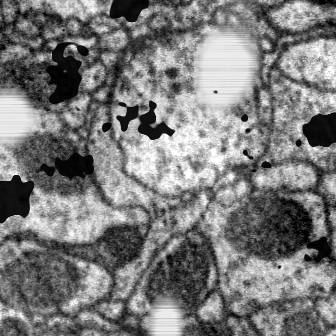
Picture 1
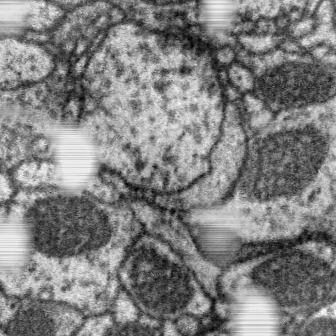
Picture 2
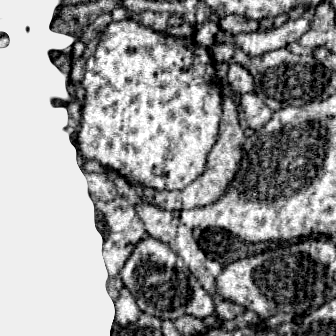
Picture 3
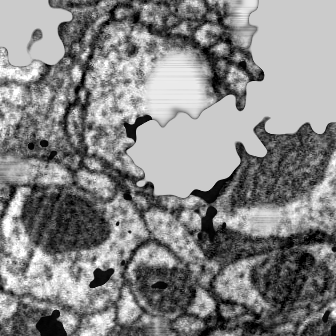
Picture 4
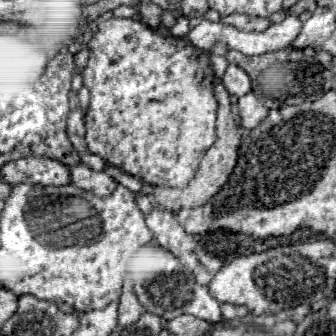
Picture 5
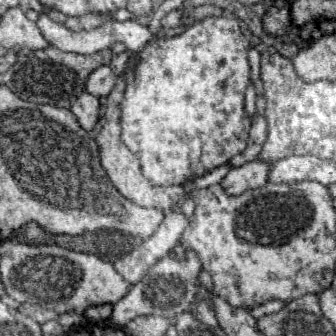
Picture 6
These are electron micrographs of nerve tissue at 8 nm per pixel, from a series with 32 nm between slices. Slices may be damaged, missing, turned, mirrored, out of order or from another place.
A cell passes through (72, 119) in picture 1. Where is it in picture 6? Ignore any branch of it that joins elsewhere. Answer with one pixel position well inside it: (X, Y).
(86, 110)

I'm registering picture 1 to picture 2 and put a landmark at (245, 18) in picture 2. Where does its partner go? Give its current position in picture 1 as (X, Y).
(90, 18)

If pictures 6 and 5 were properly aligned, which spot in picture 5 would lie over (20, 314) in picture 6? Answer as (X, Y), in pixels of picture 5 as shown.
(315, 314)

